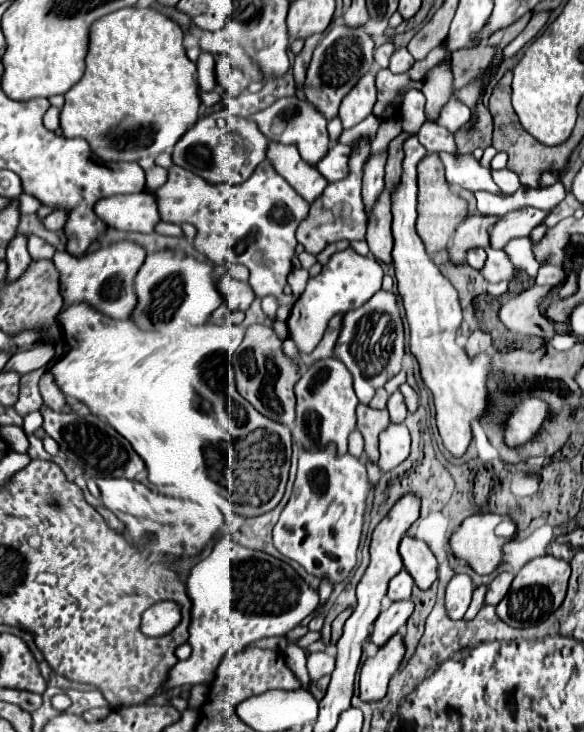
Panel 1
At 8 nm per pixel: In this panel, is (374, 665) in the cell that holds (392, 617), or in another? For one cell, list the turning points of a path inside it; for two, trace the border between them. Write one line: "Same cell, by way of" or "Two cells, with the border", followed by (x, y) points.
Two cells, with the border (375, 648), (381, 647), (383, 646), (383, 644), (386, 644), (389, 641), (389, 638), (391, 638), (391, 636), (403, 632)

